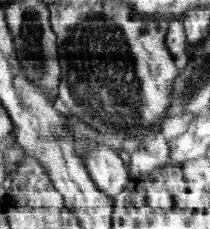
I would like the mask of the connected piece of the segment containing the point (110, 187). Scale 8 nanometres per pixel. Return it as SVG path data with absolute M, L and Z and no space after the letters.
M99 146L87 158L87 170L99 188L113 200L123 194L131 184L131 174L123 166L119 154L109 146Z

